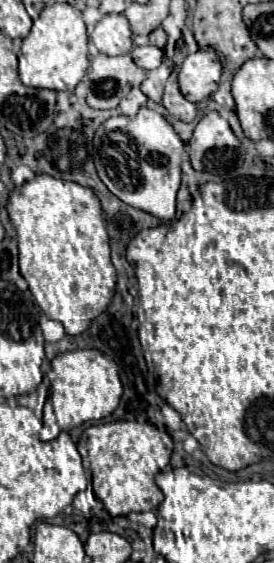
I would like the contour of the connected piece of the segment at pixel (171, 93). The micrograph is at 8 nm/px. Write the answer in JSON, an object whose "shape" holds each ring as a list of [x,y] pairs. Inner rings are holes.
{"shape":[[[176,71],[170,75],[168,83],[166,83],[166,91],[164,91],[164,97],[162,97],[162,105],[166,107],[166,111],[176,117],[178,121],[184,121],[184,123],[190,123],[194,121],[196,117],[196,105],[190,103],[188,99],[184,99],[184,95],[180,93],[178,89],[178,83],[176,83]]]}

